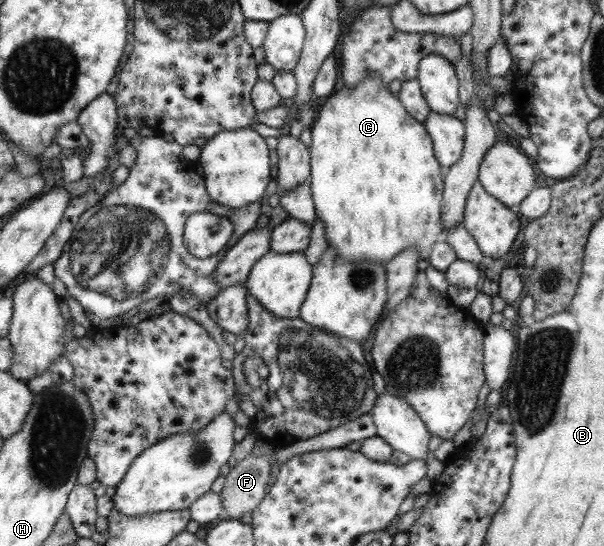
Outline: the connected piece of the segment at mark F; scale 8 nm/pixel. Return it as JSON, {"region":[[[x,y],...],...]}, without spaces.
{"region":[[[255,457],[234,462],[225,473],[225,482],[219,495],[227,511],[227,520],[241,520],[245,513],[252,513],[268,494],[271,458]]]}

